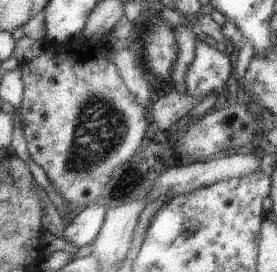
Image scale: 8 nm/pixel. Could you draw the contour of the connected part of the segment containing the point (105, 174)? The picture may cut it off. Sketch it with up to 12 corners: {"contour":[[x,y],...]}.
{"contour":[[105,38],[20,64],[32,160],[72,215],[140,148]]}

